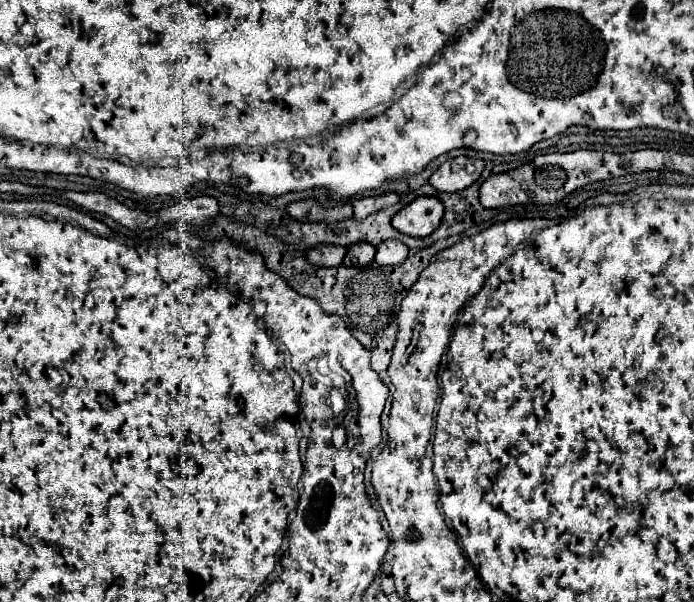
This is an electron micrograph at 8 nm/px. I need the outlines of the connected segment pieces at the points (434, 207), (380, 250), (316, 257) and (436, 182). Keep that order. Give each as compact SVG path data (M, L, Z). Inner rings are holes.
M418 197L392 217L392 225L410 237L432 235L442 221L444 207L436 197Z
M384 241L376 247L376 263L378 265L400 265L408 257L408 247L400 241Z
M318 245L306 253L306 259L308 259L308 263L312 263L316 267L336 267L342 263L344 255L346 255L346 247Z
M454 157L438 167L438 171L430 177L430 185L436 191L456 193L456 191L462 191L462 189L470 187L472 183L476 183L482 171L484 171L482 159ZM468 163L470 163L470 169L468 169Z

